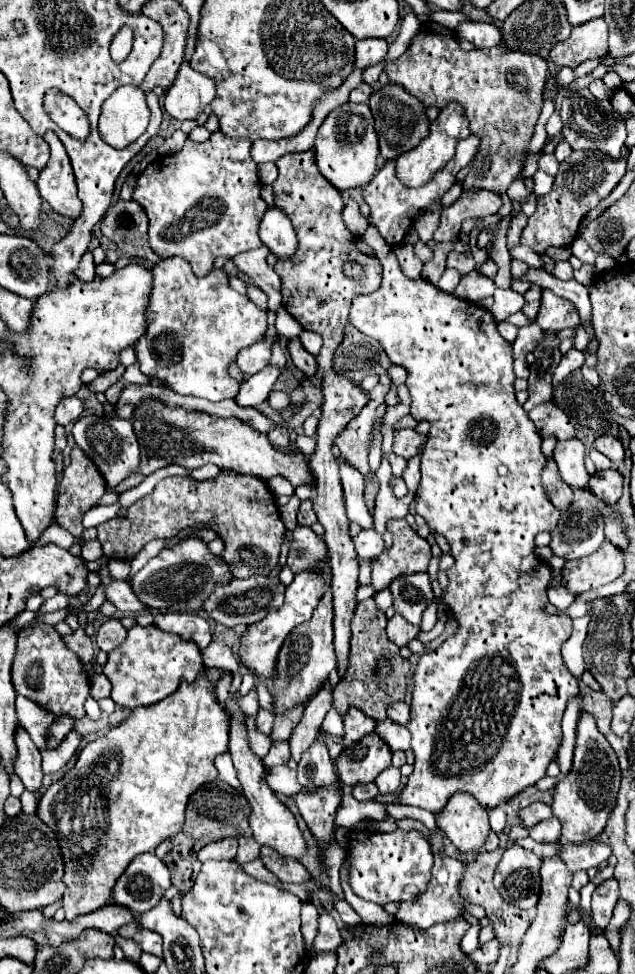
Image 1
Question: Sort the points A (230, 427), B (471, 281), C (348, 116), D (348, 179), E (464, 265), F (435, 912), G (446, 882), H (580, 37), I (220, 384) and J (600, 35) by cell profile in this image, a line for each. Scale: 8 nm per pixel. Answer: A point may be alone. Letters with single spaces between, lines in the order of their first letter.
A
B
C D
E
F G
H J
I

